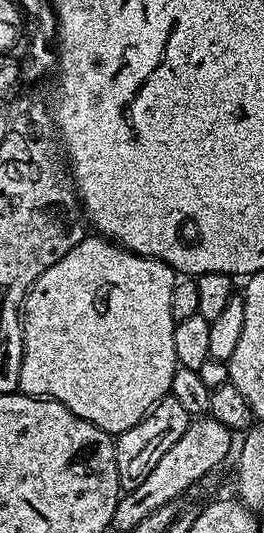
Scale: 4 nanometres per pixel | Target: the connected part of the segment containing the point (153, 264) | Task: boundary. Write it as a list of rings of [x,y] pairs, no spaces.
[[[84,235],[81,242],[77,242],[77,246],[73,246],[73,250],[69,250],[69,254],[65,254],[65,258],[61,258],[61,262],[53,262],[53,266],[49,266],[49,270],[45,270],[45,274],[41,274],[37,278],[37,282],[27,292],[27,299],[23,301],[23,361],[21,362],[21,382],[19,383],[19,391],[24,396],[38,396],[48,400],[56,400],[61,402],[73,414],[77,414],[81,418],[85,418],[89,422],[93,422],[101,430],[112,434],[118,434],[129,430],[129,426],[137,426],[137,422],[141,422],[149,414],[149,410],[153,410],[153,406],[160,398],[168,395],[172,391],[171,383],[175,380],[175,372],[177,373],[177,365],[175,362],[175,351],[173,350],[173,330],[175,329],[175,319],[173,314],[169,314],[169,297],[173,295],[173,286],[177,279],[175,269],[171,268],[165,262],[154,260],[151,256],[139,256],[136,252],[128,252],[127,249],[119,247],[118,244],[98,235]]]

